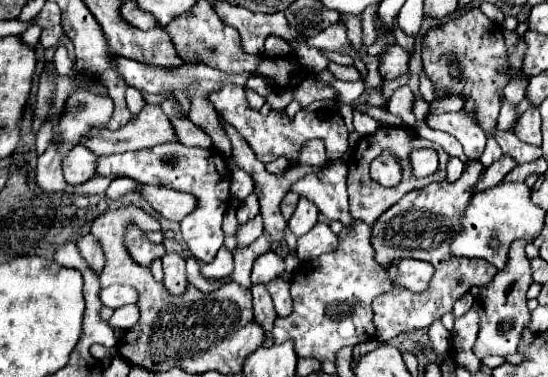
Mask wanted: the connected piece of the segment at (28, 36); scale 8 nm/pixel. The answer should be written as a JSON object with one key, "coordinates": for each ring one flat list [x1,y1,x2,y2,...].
{"coordinates":[[32,26,32,28,28,28,24,34,20,34,20,38,22,38,26,44,30,44,30,46,36,46,36,44,40,42,40,36,42,36,42,28,40,28,40,26]]}

